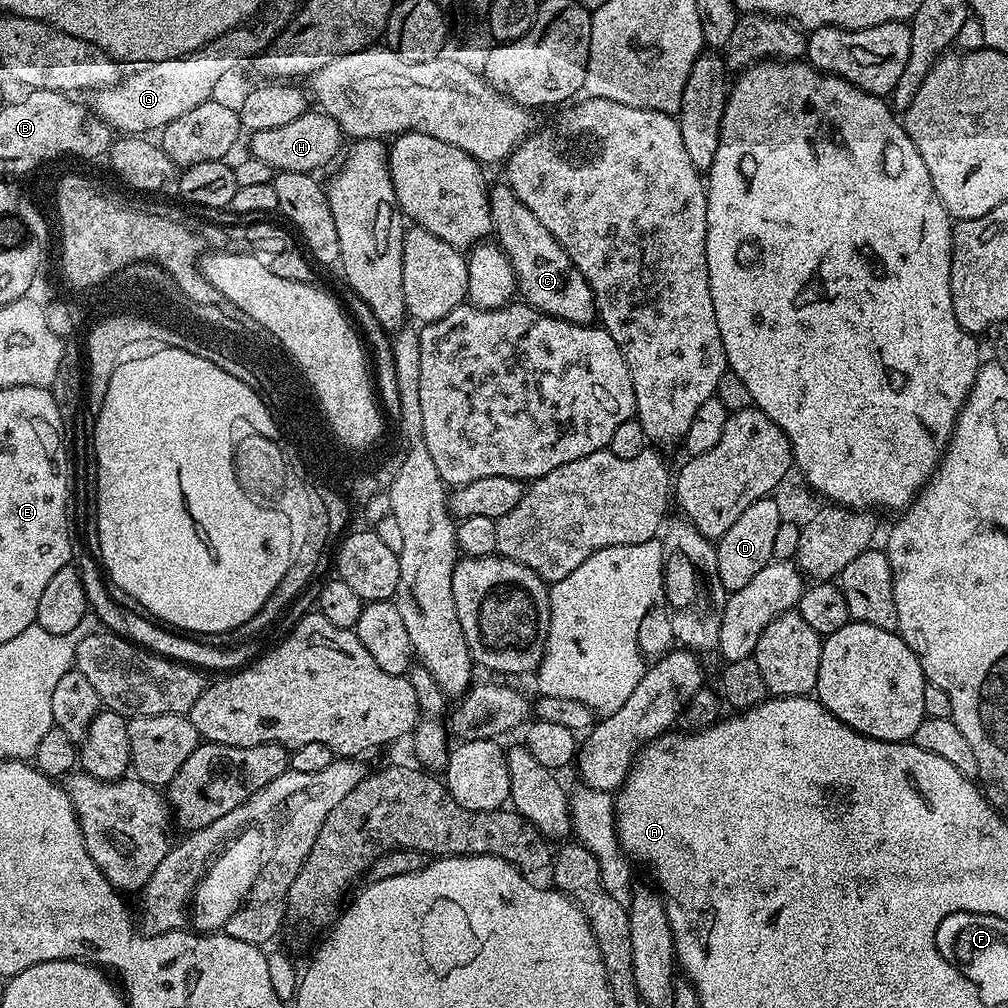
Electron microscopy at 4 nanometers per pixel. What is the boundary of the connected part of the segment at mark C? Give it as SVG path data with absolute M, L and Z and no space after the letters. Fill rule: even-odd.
M493 183L488 190L488 202L492 231L499 247L503 248L512 263L523 303L531 304L545 316L557 316L559 320L575 324L592 324L598 316L596 293L588 285L587 278L572 265L570 254L566 254L554 234L538 222L535 214L512 193L507 183Z

